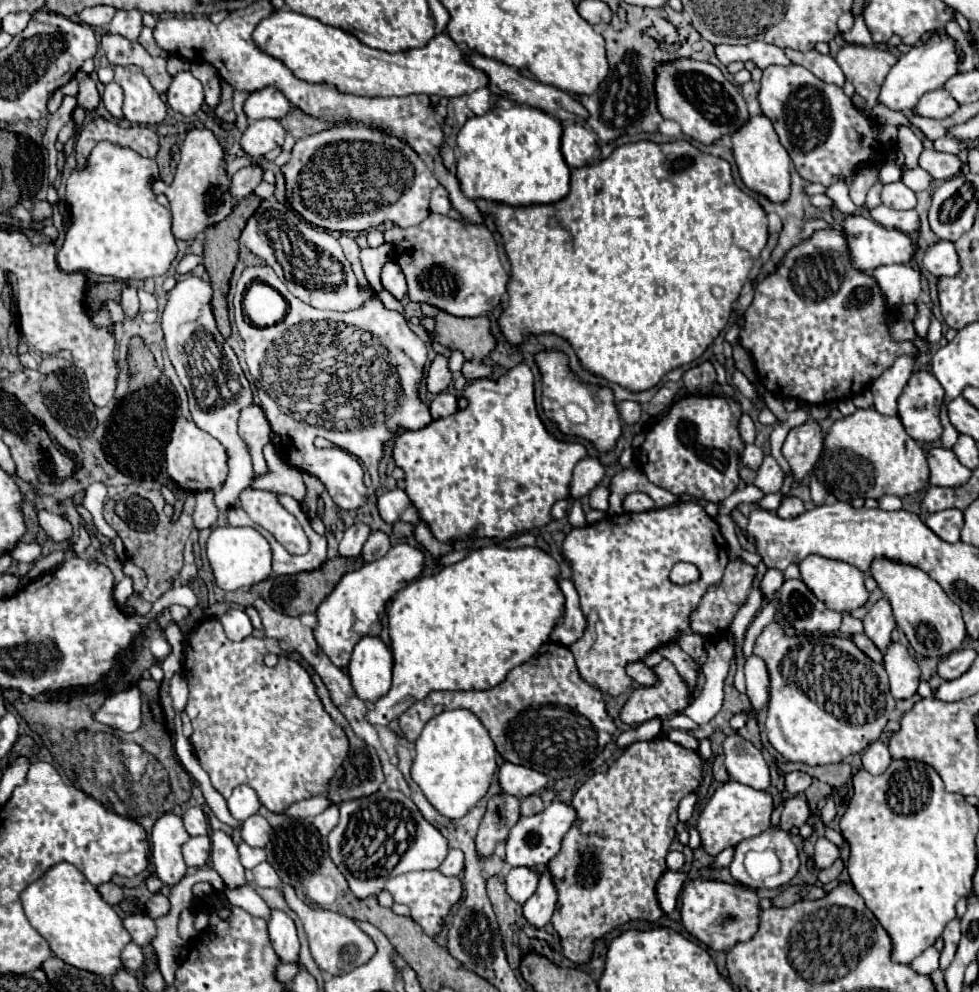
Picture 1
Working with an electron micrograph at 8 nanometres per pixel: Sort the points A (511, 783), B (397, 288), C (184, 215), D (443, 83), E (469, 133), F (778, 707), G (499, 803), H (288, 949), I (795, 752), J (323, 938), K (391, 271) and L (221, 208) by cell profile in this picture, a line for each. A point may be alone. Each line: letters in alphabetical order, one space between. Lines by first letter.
A
B K
C L
D
E
F I
G
H
J

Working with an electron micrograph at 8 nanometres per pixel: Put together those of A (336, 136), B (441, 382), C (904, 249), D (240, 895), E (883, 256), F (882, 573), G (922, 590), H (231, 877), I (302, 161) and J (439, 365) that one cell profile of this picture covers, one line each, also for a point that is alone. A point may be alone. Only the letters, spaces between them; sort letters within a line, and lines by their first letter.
A I
B J
C E
D
F G
H

